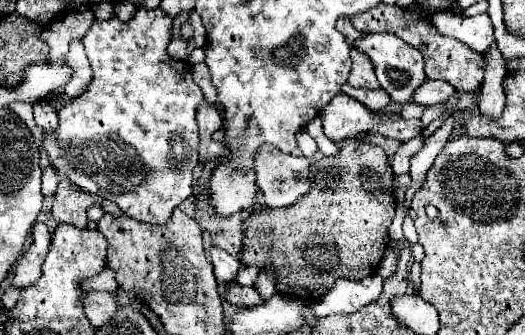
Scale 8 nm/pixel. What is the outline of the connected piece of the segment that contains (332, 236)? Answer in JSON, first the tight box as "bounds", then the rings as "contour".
{"bounds":[240,143,394,301],"contour":[[[344,143],[336,157],[322,157],[312,167],[308,197],[298,199],[286,209],[262,207],[258,211],[258,235],[244,235],[240,261],[254,267],[272,265],[276,269],[278,293],[316,301],[326,295],[340,277],[360,281],[376,273],[376,267],[388,247],[388,227],[394,219],[394,211],[394,173],[384,149],[368,143]]]}

